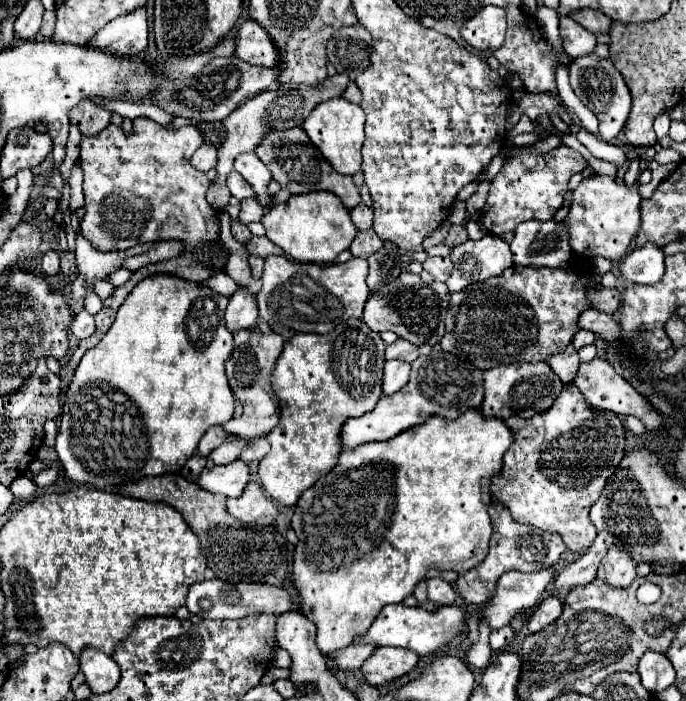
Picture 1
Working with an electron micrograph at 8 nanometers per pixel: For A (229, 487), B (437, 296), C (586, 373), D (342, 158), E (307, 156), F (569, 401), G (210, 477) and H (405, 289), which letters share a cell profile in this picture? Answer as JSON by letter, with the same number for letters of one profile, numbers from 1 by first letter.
{"A":1,"B":2,"C":3,"D":4,"E":5,"F":6,"G":1,"H":2}

